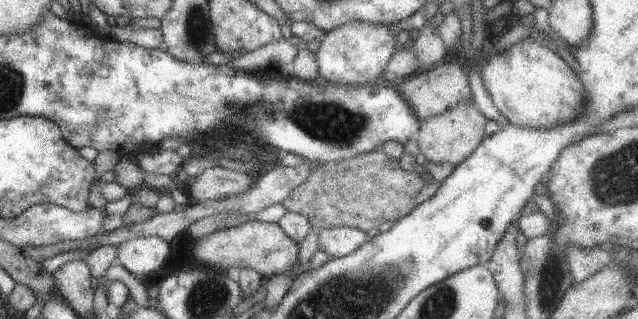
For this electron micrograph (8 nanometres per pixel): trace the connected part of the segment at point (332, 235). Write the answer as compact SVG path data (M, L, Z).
M333 227L316 231L319 251L325 252L330 258L345 256L369 240L366 232L353 227Z

